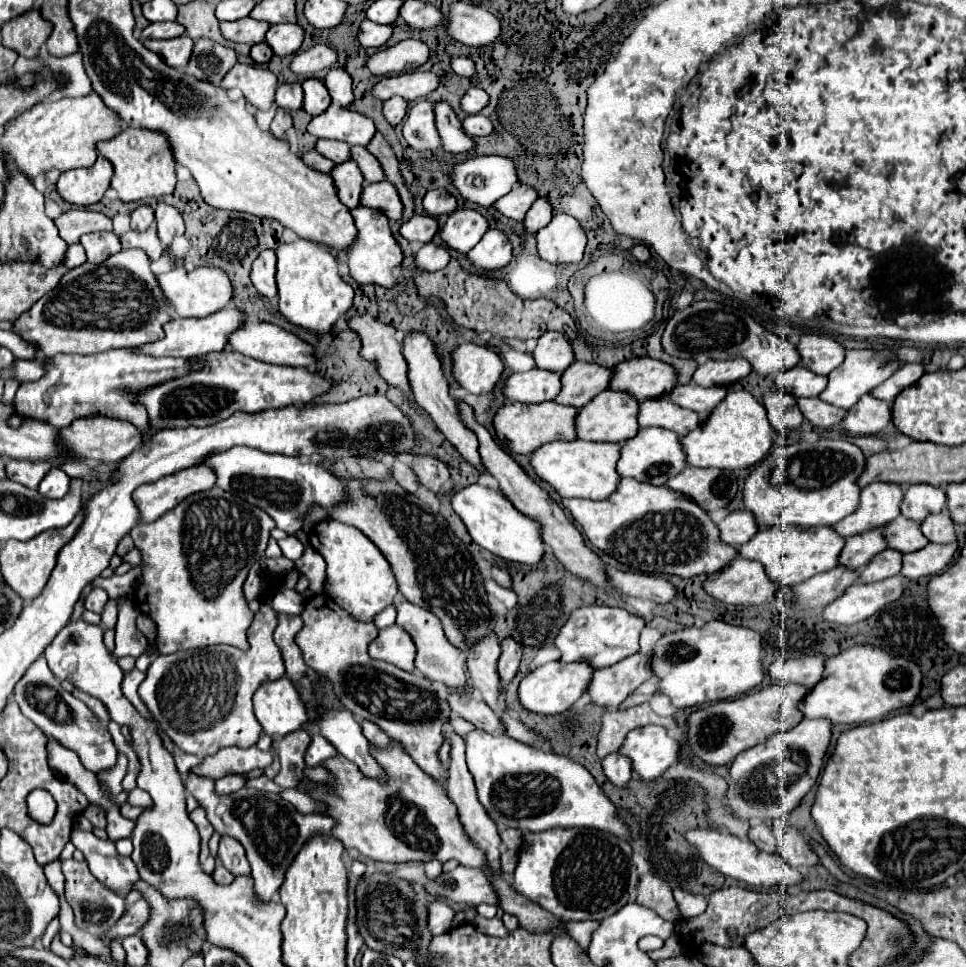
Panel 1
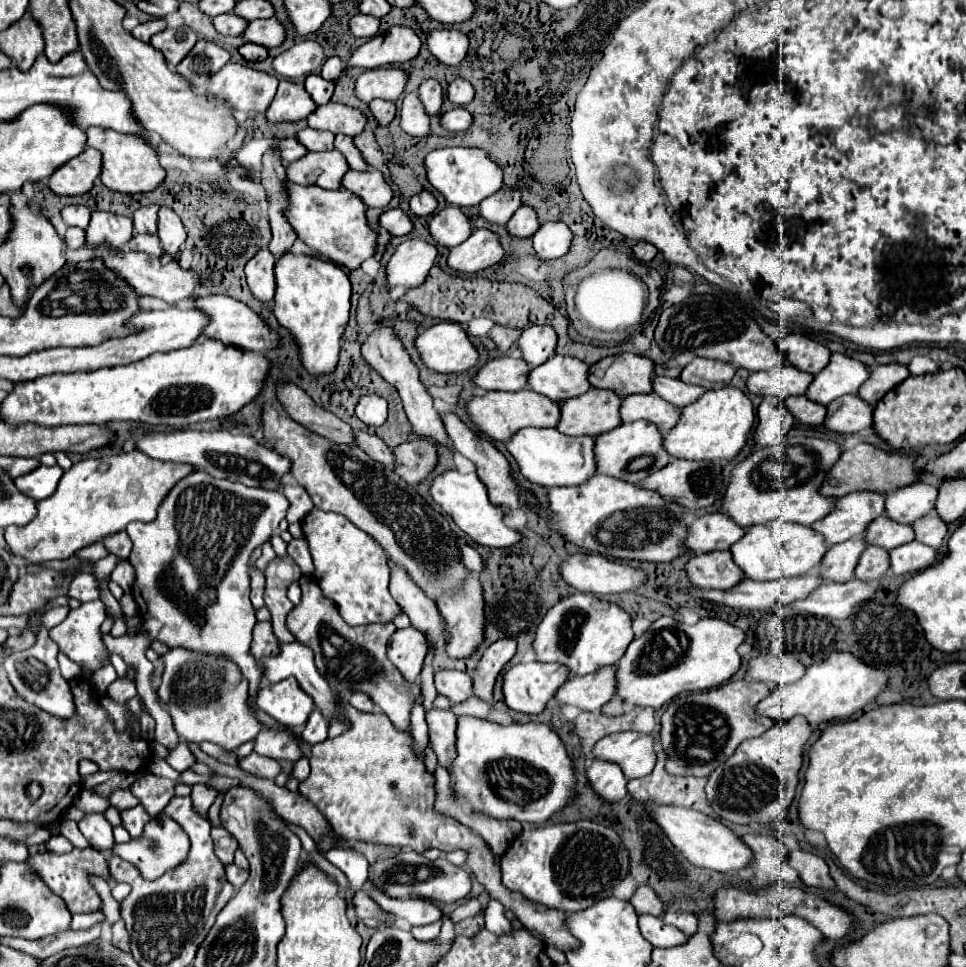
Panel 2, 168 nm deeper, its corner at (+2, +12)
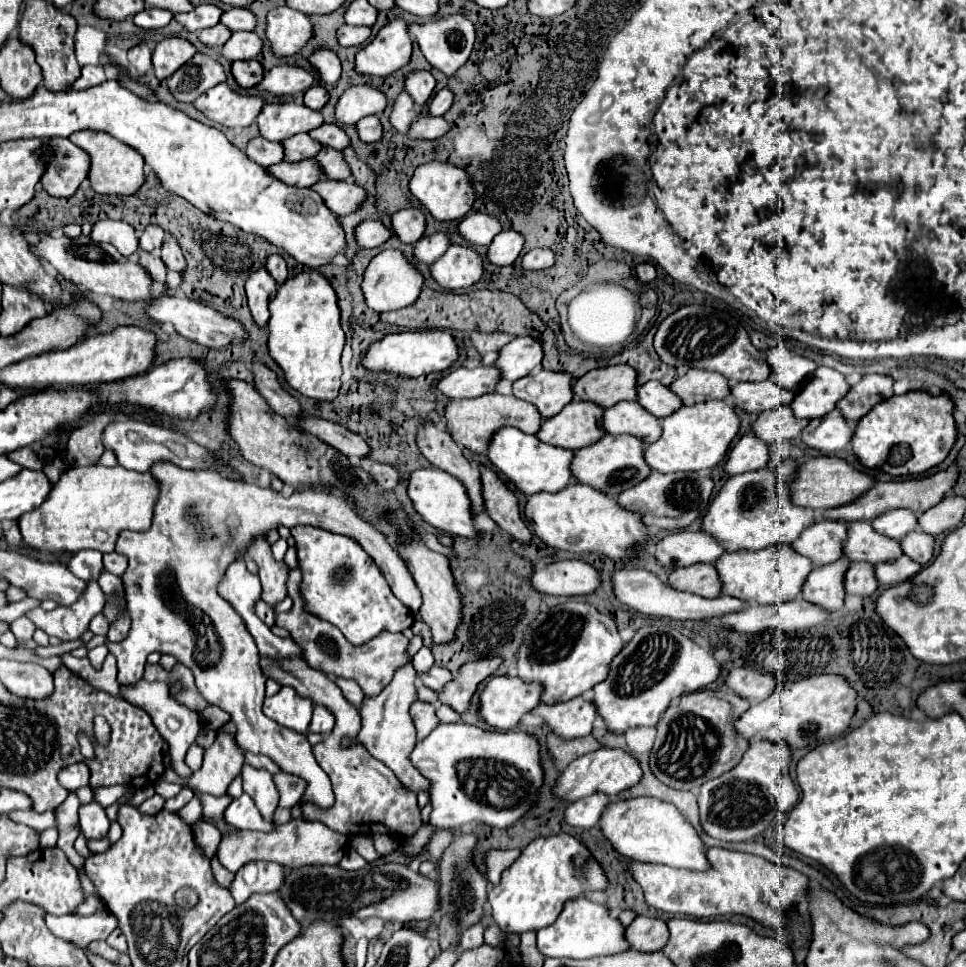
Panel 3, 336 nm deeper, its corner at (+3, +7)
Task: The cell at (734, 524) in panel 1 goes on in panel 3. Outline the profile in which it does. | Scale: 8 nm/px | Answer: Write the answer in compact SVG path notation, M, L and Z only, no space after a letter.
M676 531L656 545L656 559L664 567L686 567L692 563L714 563L724 547L704 531Z

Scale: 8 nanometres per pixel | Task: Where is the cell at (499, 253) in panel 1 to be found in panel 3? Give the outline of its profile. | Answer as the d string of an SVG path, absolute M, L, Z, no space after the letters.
M452 245L436 263L432 263L430 269L442 289L458 291L480 281L484 263L474 247Z

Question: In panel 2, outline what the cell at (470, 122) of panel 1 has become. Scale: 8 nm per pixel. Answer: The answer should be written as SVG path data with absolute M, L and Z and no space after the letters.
M461 106L441 114L441 118L439 118L439 124L449 132L465 132L471 126L471 122L473 122L471 114Z

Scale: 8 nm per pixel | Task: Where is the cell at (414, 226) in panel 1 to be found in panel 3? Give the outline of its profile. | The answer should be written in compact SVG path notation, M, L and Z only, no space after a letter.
M366 219L356 227L356 241L360 247L380 247L392 237L392 231L380 219Z

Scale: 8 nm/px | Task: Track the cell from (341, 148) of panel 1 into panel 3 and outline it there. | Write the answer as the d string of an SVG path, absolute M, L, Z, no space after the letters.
M298 133L282 143L286 149L286 161L302 161L306 157L316 157L322 149L322 145L312 137L308 137L308 133Z

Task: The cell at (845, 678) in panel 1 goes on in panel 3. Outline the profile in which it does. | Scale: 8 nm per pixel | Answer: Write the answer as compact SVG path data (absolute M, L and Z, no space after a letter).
M816 675L778 687L768 699L750 705L736 721L738 733L748 739L772 739L790 747L804 747L842 735L856 713L856 689L842 675Z

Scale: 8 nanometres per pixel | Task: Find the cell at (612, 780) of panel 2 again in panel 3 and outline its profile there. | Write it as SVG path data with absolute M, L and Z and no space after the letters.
M592 793L584 799L578 799L574 803L568 805L566 809L566 817L564 821L572 827L582 827L582 829L590 829L594 825L598 825L598 819L602 817L602 813L606 811L606 807L610 805L610 797L606 793Z

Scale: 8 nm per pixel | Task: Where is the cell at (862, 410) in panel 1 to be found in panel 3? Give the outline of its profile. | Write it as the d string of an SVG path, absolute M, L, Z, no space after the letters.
M836 407L826 417L810 421L810 425L802 431L802 441L822 453L836 453L852 441L852 435L854 423L846 421L846 417L842 417L842 411Z

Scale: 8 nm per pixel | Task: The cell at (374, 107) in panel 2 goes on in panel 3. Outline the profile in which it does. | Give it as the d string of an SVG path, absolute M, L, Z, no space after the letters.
M378 115L362 117L356 125L358 125L358 135L360 135L362 141L366 141L366 143L380 141L380 137L382 137L382 123L380 123Z

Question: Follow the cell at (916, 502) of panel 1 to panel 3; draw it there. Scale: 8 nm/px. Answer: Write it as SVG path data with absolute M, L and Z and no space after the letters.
M890 509L872 521L874 529L890 539L902 539L918 527L918 515L910 509Z

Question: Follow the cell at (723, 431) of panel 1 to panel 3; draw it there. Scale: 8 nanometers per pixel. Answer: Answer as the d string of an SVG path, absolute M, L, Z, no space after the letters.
M710 399L690 407L680 407L676 413L662 419L662 437L646 447L646 463L660 473L702 471L714 469L726 457L732 439L740 431L740 417L732 403Z

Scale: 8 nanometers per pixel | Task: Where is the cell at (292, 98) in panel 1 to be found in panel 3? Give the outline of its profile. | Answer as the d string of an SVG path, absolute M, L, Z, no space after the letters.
M274 101L266 103L256 117L260 135L268 141L284 141L296 133L308 133L322 125L322 113L306 107L300 101Z

